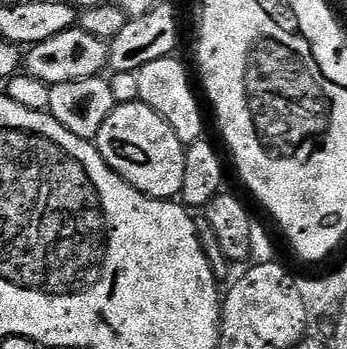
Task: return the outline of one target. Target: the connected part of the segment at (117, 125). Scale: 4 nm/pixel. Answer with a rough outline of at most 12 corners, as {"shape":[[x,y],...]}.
{"shape":[[140,101],[118,103],[97,151],[152,199],[183,189],[186,144]]}

